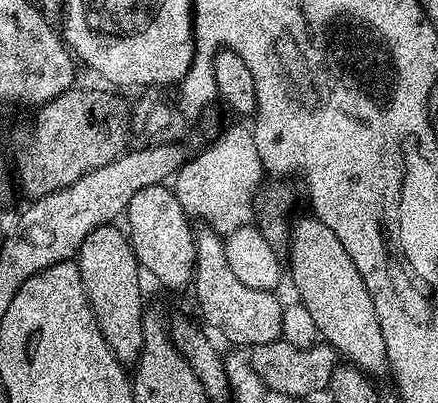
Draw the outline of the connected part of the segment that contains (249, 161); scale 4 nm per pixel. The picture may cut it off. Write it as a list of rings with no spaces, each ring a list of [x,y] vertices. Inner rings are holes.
[[[249,127],[226,128],[207,148],[206,160],[187,159],[174,173],[172,187],[188,216],[204,219],[219,235],[227,236],[253,221],[263,178],[262,159],[256,154],[253,131]]]

